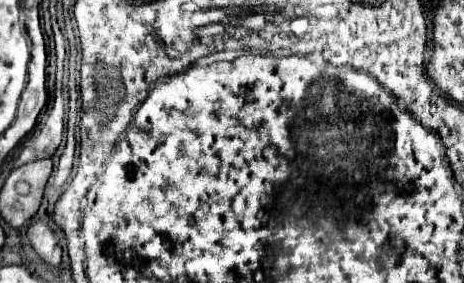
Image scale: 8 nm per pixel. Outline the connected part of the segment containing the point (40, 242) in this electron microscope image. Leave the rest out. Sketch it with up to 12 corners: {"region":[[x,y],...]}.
{"region":[[35,220],[27,236],[35,252],[57,266],[61,246],[45,220]]}

